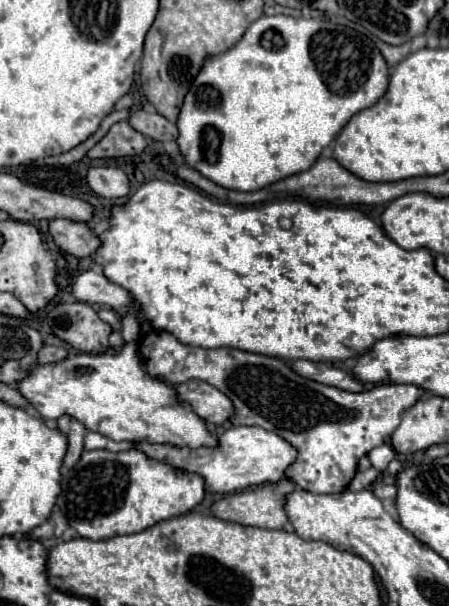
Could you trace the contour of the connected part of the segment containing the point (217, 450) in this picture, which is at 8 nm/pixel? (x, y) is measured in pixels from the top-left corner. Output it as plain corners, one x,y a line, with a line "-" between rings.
230,427
222,435
218,435
216,447
198,447
198,449
176,447
176,445
158,445
158,443
148,443
148,441
116,443
94,431
88,431
88,435
84,437
84,449
88,449
88,451
90,449
126,451
132,447
136,447
150,459
168,461
168,465
174,469
202,475
206,491
210,491
210,493
234,493
238,489
250,487
250,485
276,483
276,481
284,479
284,471
296,459
296,449
288,441
284,441
276,433
270,433
270,431
258,429
258,427

